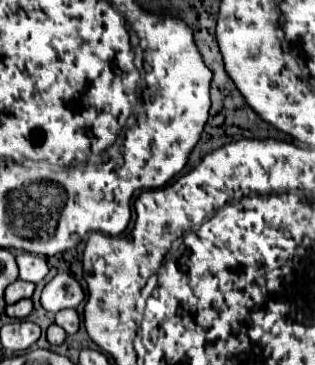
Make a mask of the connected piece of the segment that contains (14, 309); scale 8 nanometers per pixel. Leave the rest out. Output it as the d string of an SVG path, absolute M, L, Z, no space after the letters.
M20 300L12 306L6 306L6 314L14 320L24 320L32 312L32 300Z

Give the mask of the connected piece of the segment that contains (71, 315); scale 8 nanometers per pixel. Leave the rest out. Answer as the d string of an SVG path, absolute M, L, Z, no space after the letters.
M62 310L62 312L56 314L54 324L62 326L62 328L66 330L66 334L76 334L76 332L78 332L78 324L80 324L80 320L78 320L76 310Z

